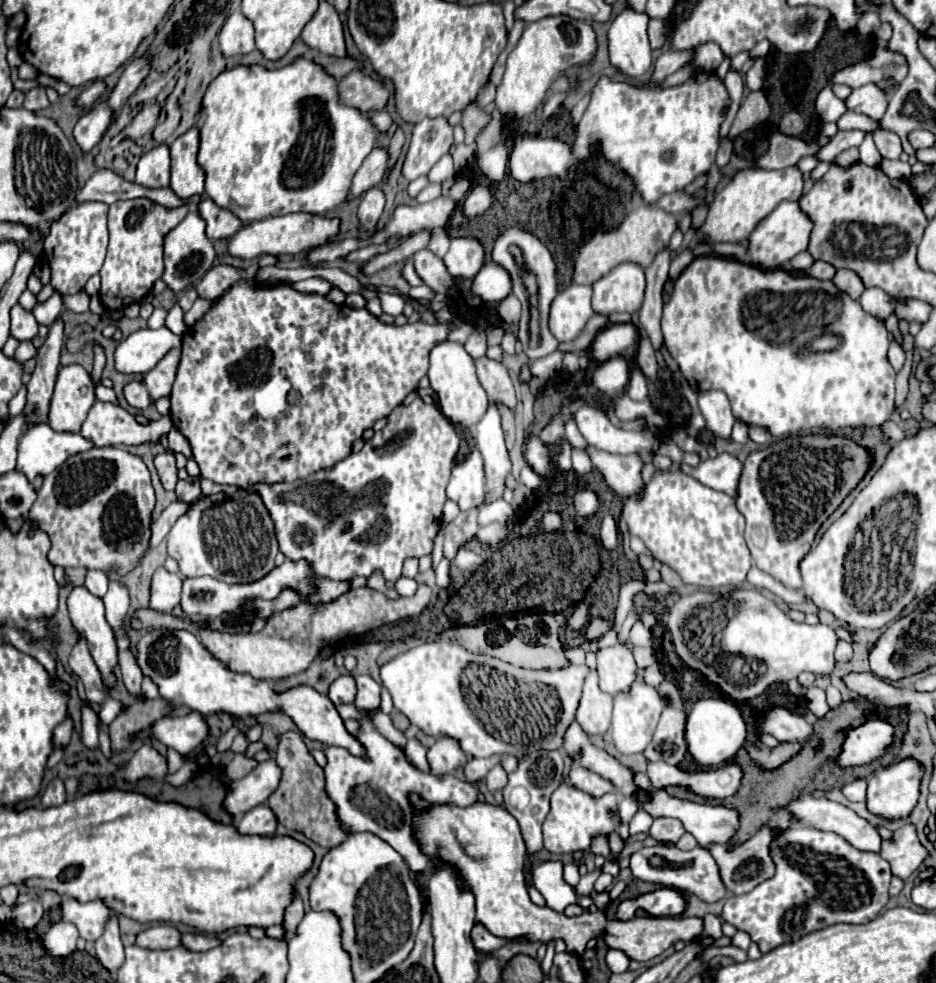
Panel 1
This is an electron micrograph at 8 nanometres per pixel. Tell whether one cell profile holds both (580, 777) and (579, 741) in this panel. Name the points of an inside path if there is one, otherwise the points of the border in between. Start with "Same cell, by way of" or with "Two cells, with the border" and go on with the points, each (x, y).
Two cells, with the border (572, 765), (581, 766), (586, 768), (586, 770), (599, 774), (602, 778), (606, 778), (606, 780), (610, 780), (615, 786), (616, 793)

